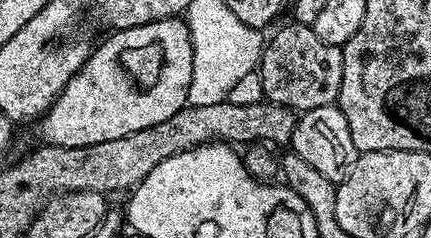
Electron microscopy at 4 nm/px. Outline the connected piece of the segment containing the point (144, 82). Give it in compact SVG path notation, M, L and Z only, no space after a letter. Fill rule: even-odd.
M171 16L146 26L122 28L111 33L109 40L97 43L85 64L76 71L74 78L62 90L62 94L39 121L40 132L47 143L73 148L94 146L98 142L110 142L134 130L146 130L146 126L158 126L173 114L178 114L188 104L188 91L194 56L191 36L183 19Z

